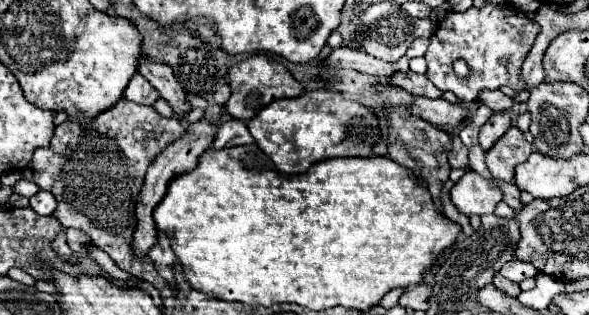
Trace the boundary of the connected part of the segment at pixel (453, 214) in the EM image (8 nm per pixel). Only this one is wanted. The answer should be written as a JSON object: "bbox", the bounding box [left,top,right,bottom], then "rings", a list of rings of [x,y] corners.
{"bbox":[441,180,473,236],"rings":[[[447,180],[447,184],[443,186],[443,196],[441,196],[443,214],[445,214],[449,220],[453,220],[453,222],[461,224],[461,228],[463,228],[463,234],[465,234],[465,236],[471,236],[471,234],[473,234],[473,228],[471,228],[471,224],[469,224],[469,218],[467,218],[467,216],[463,216],[463,214],[459,214],[459,210],[451,204],[451,198],[449,198],[451,188],[453,188],[453,182],[451,182],[451,180]]]}

